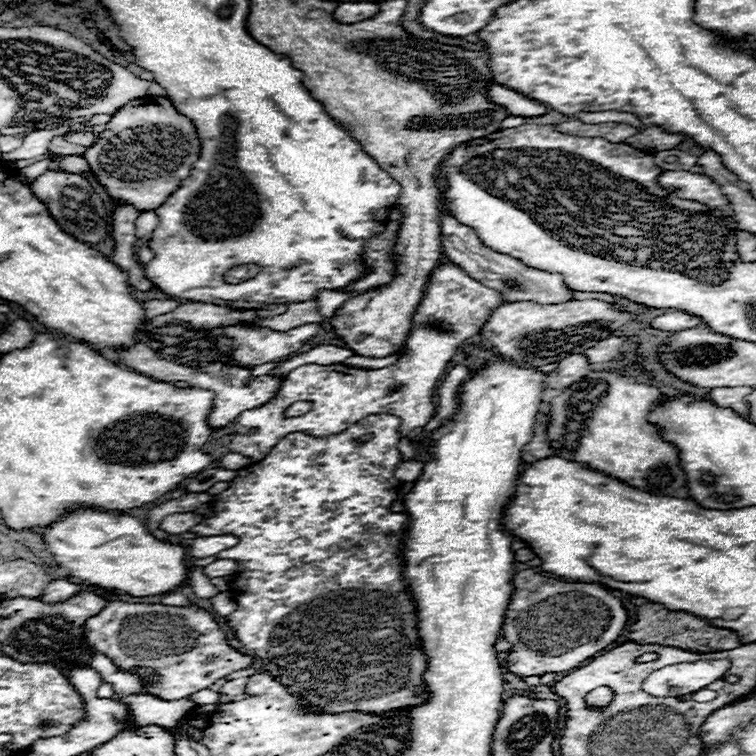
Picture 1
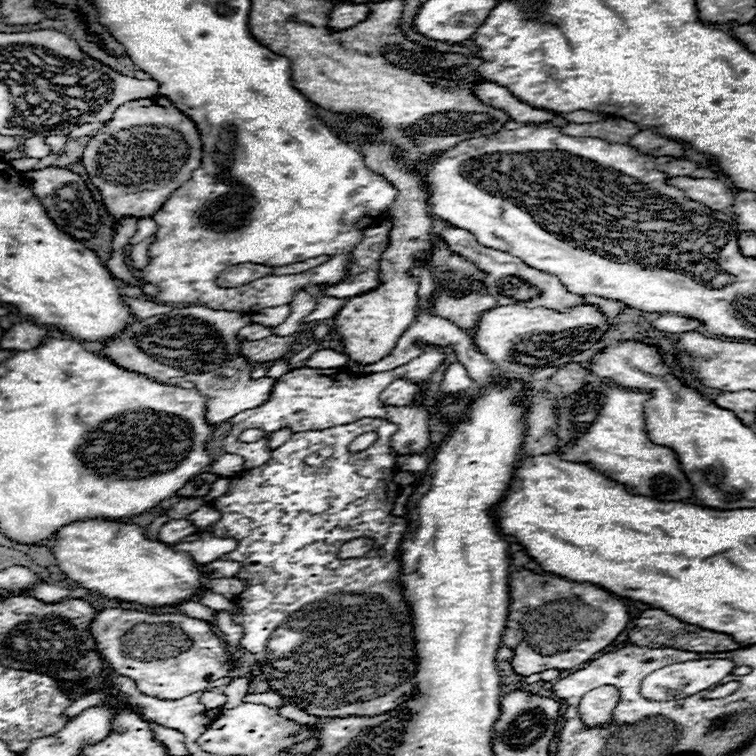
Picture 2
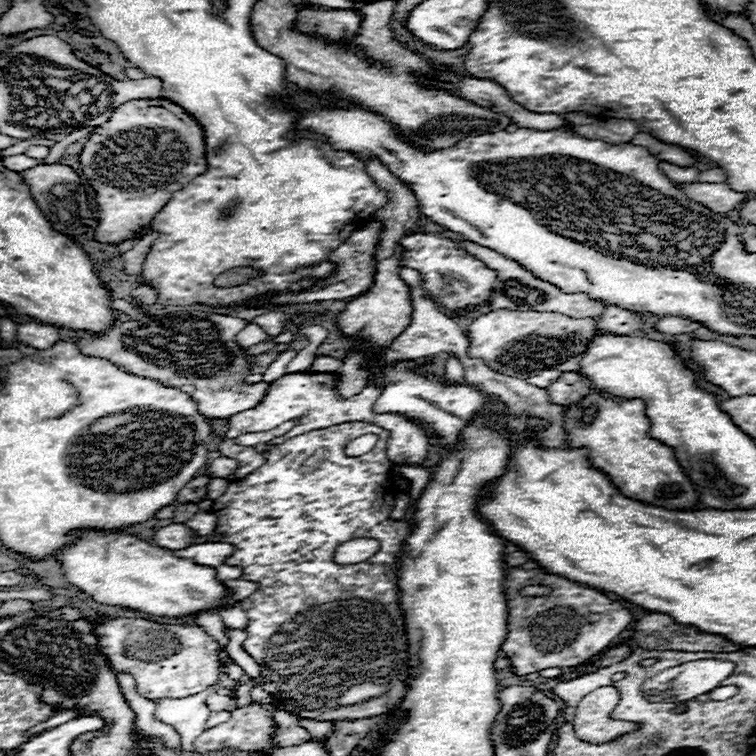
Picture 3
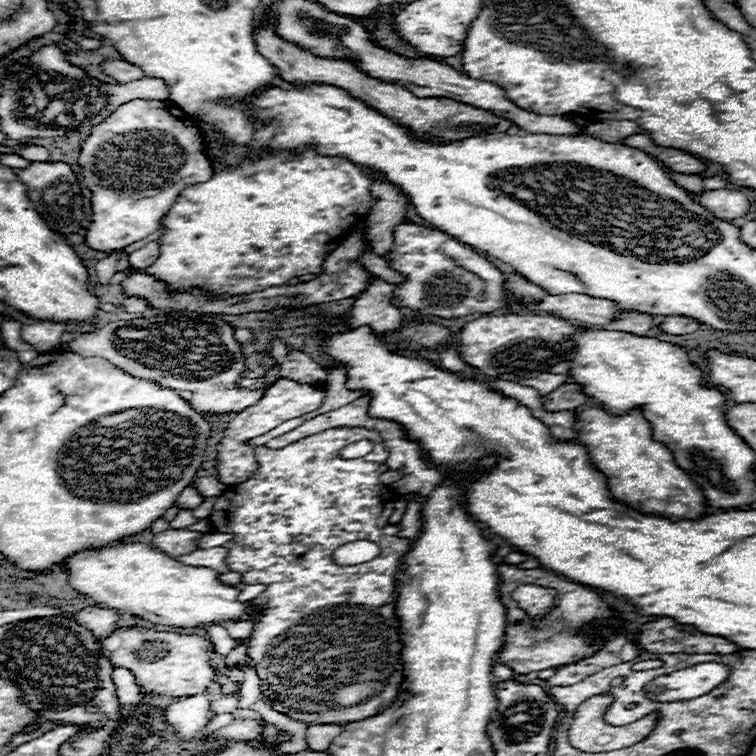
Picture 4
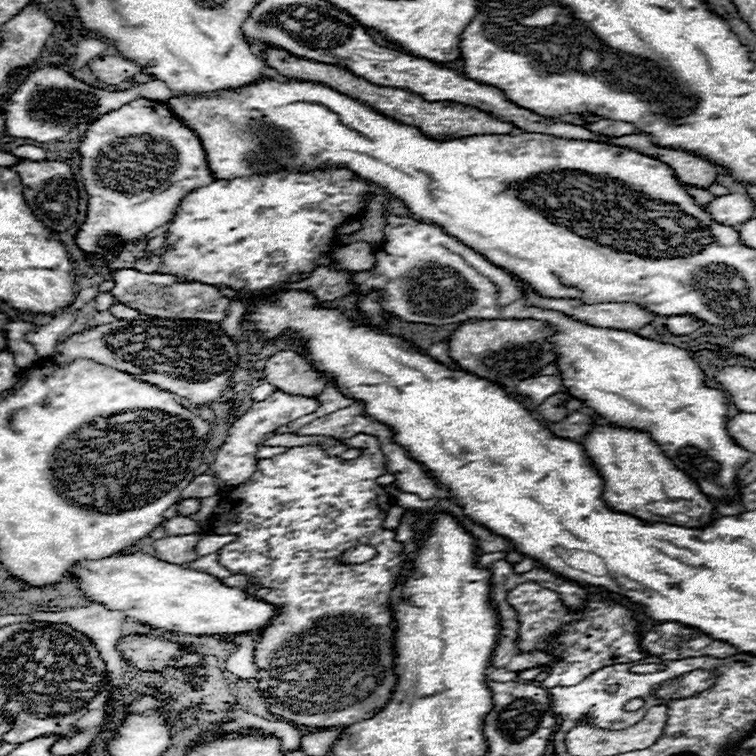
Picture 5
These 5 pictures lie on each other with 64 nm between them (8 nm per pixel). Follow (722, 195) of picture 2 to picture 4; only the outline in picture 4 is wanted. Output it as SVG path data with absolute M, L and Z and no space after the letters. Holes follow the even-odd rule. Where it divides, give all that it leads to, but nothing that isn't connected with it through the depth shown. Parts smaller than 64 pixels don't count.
M706 190L704 196L696 198L696 202L722 220L744 218L750 212L748 196L736 190Z

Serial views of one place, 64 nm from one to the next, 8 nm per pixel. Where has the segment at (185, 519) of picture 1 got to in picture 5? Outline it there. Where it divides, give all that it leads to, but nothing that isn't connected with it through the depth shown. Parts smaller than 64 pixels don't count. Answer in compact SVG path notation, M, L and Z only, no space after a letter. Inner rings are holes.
M190 534L190 536L166 536L162 540L154 542L156 548L156 556L164 562L176 564L186 568L190 562L196 560L196 552L194 546L200 540L198 534Z

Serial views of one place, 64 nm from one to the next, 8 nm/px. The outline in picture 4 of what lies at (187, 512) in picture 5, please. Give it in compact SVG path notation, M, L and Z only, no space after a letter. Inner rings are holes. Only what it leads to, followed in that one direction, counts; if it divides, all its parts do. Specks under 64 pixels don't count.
M186 488L182 494L180 494L180 498L176 500L176 506L180 508L180 510L194 510L194 508L198 508L200 504L202 504L202 496L194 490L194 488Z

